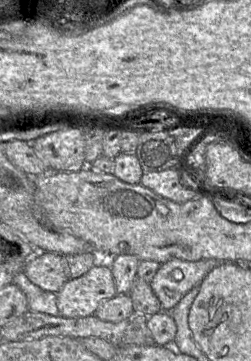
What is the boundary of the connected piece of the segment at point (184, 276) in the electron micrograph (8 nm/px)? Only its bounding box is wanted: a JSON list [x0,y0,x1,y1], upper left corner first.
[150,259,224,312]

